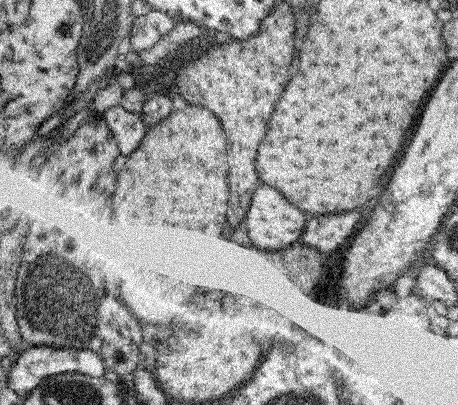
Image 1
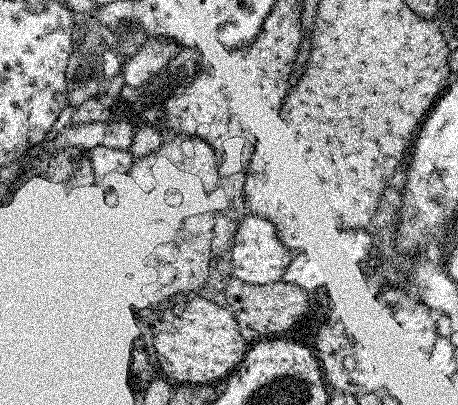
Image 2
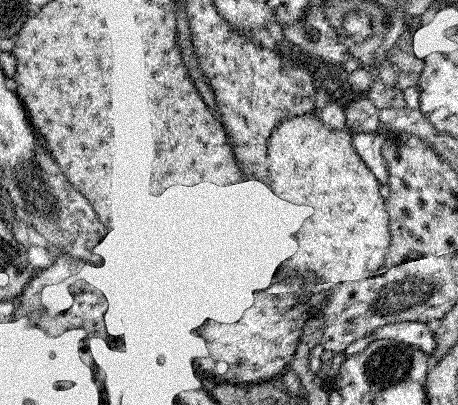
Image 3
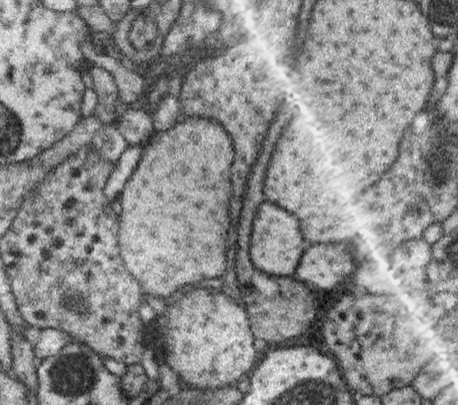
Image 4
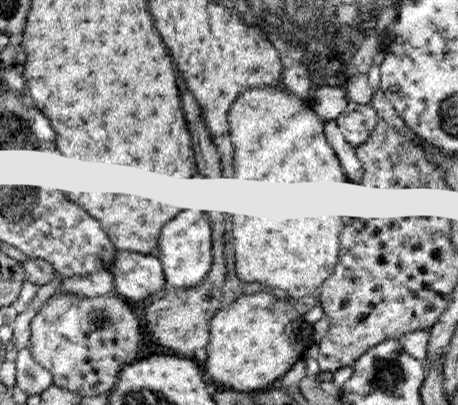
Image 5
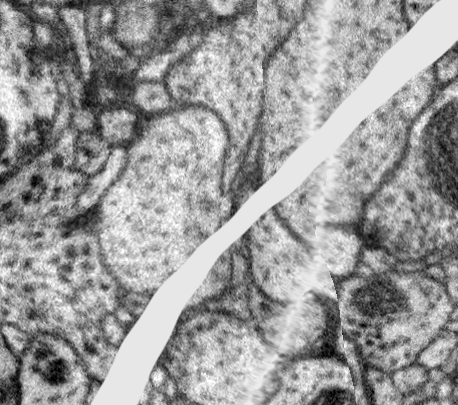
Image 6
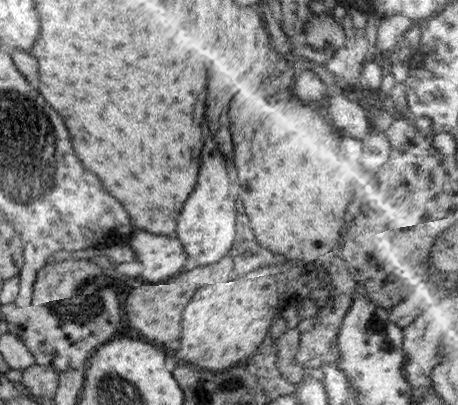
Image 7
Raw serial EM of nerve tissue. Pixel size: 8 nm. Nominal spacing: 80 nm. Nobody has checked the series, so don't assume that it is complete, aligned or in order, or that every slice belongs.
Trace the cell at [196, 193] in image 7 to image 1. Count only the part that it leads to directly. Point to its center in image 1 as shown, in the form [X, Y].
[273, 223]

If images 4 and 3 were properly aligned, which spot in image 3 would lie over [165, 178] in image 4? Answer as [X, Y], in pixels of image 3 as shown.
[334, 165]

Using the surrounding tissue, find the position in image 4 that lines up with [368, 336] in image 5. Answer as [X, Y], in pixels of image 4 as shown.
[93, 332]

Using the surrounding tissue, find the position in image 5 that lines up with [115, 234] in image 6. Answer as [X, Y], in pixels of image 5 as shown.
[325, 237]

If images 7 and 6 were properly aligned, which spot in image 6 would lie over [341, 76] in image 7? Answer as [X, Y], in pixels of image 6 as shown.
[117, 76]

